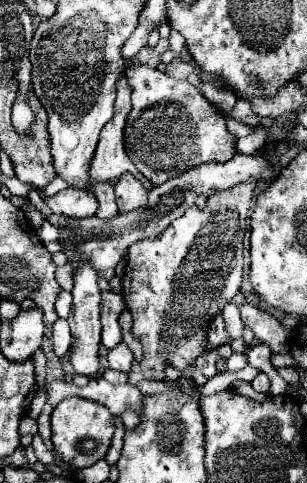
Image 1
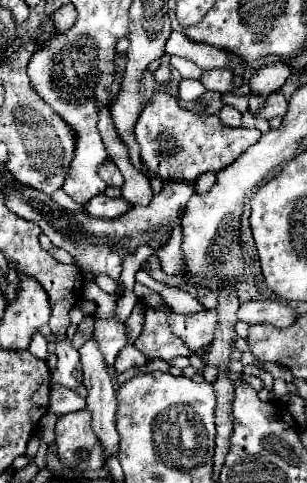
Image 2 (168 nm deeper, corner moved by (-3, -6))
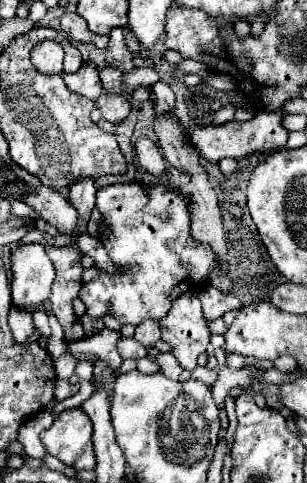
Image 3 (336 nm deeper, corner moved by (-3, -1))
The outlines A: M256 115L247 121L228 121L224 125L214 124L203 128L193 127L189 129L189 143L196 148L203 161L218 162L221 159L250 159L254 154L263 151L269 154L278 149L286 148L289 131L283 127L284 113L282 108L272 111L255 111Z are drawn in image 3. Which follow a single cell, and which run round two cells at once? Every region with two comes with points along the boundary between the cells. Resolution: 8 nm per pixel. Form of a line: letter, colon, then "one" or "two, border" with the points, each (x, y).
A: one

